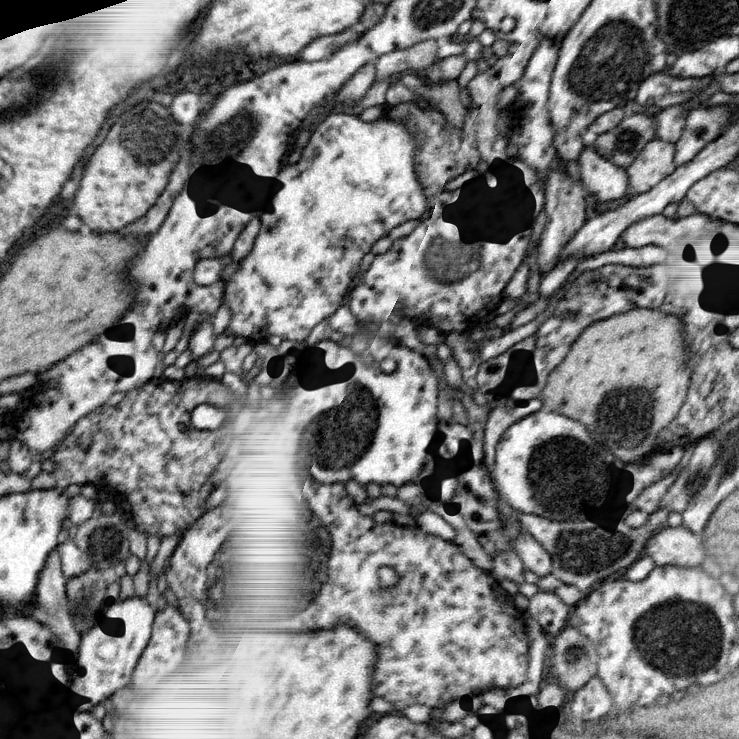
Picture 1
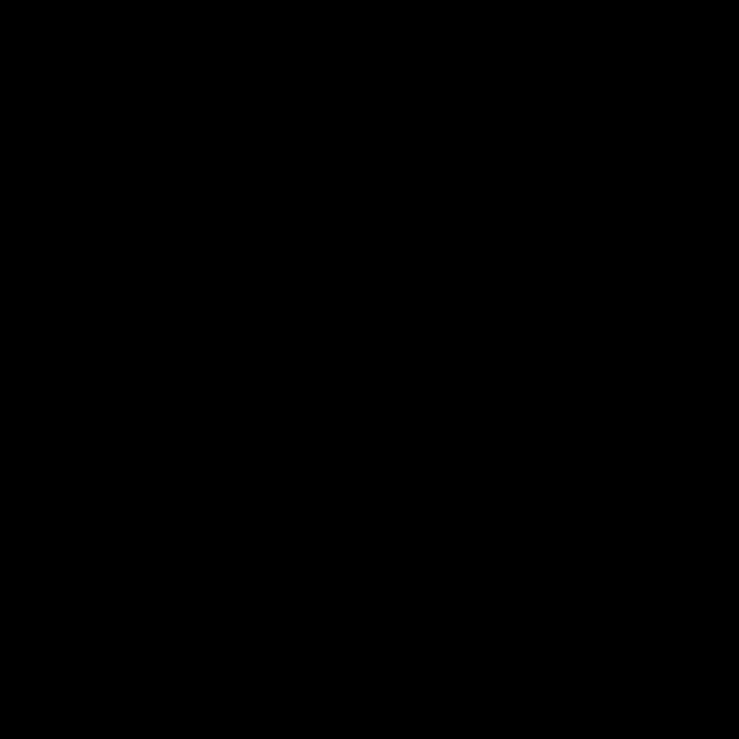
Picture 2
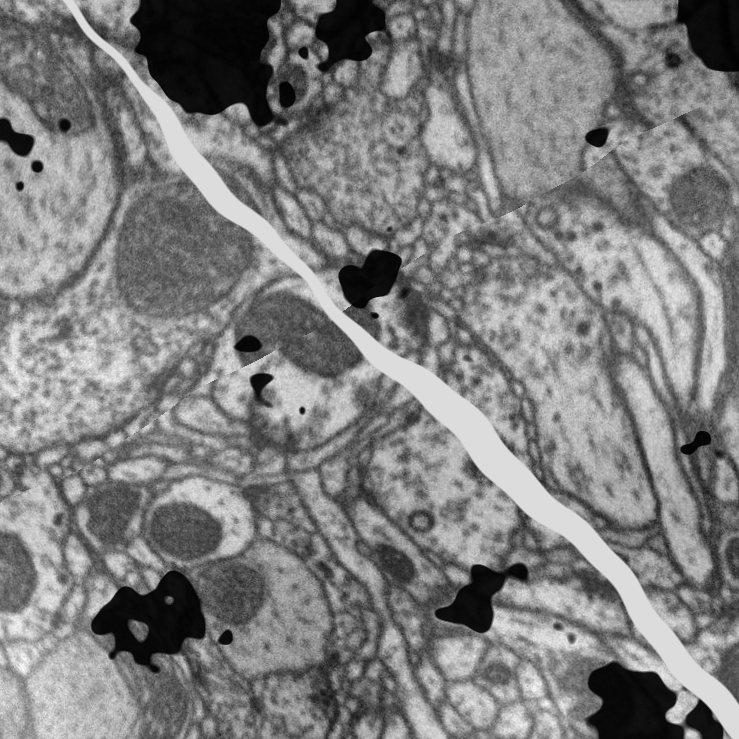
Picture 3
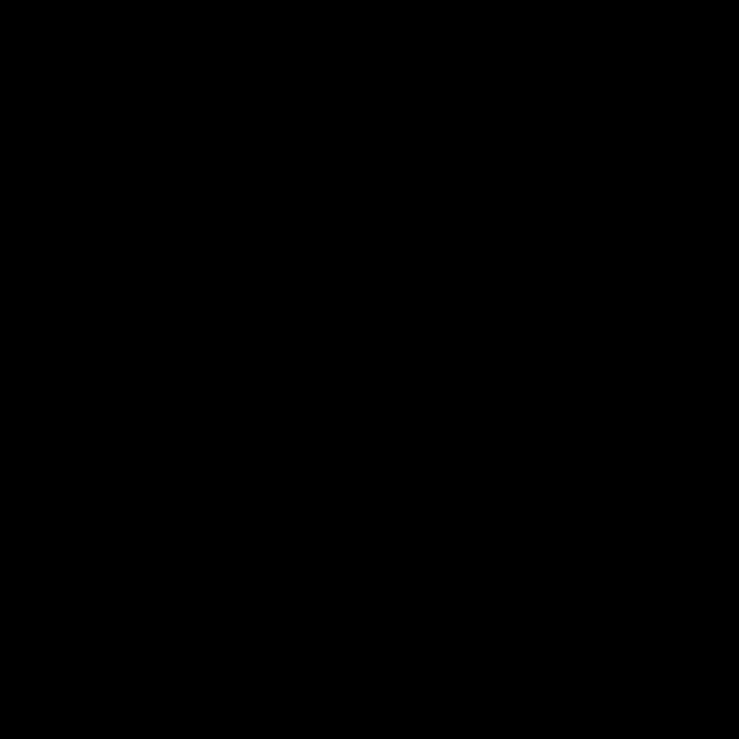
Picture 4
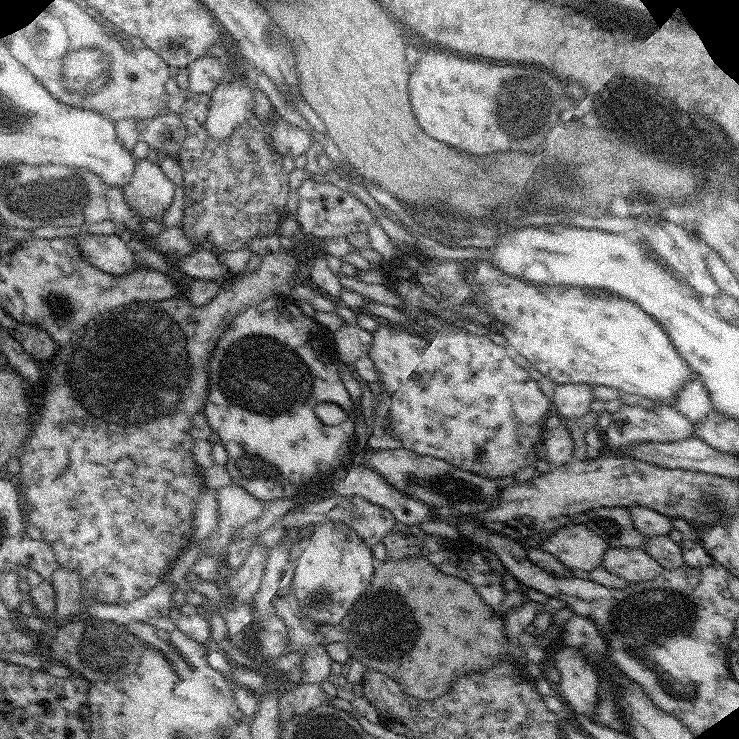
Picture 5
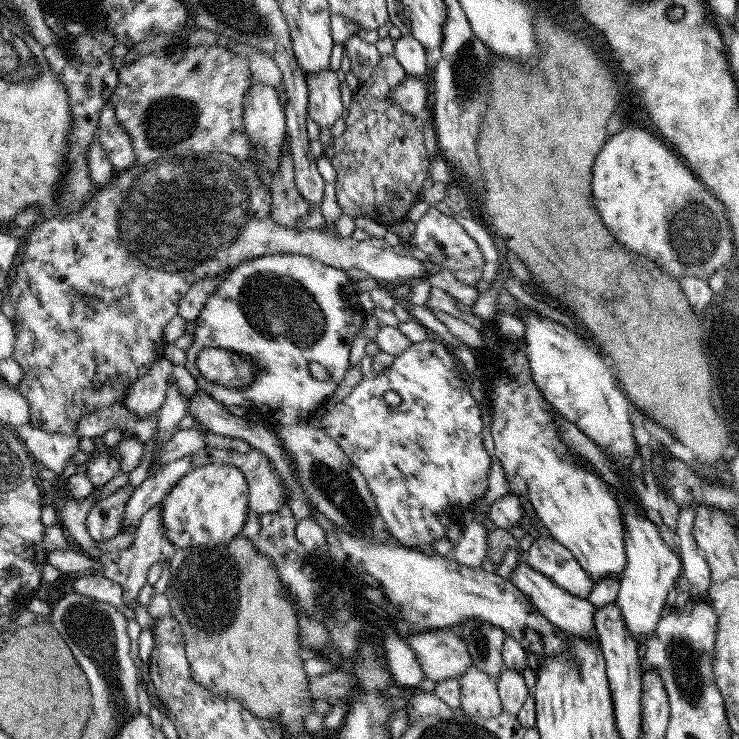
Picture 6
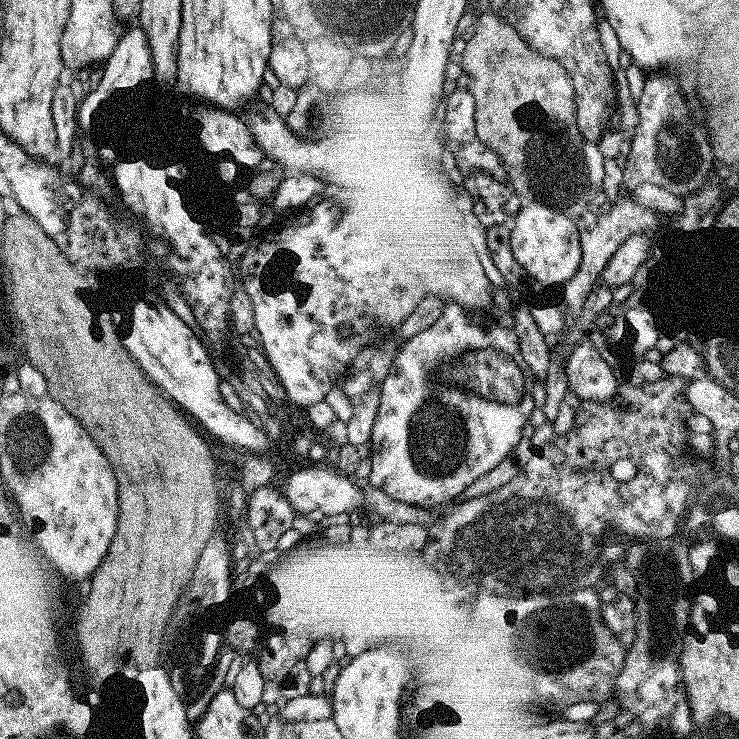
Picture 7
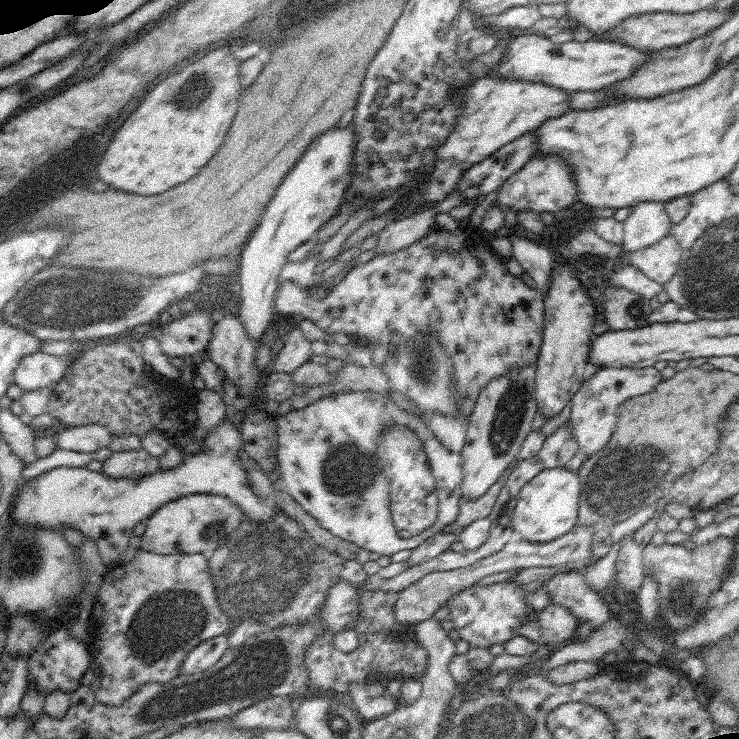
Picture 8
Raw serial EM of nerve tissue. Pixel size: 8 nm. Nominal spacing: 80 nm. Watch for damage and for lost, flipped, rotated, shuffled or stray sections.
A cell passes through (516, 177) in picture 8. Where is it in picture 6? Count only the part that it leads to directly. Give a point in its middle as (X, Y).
(577, 617)

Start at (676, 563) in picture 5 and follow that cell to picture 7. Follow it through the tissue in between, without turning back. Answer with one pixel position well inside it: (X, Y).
(286, 58)

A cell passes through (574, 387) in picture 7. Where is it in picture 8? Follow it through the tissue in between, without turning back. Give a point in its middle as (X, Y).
(418, 601)

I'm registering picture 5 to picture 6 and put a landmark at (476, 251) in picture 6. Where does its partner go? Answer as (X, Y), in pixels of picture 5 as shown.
(352, 206)

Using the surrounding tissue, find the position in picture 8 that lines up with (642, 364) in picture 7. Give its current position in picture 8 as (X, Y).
(454, 631)

